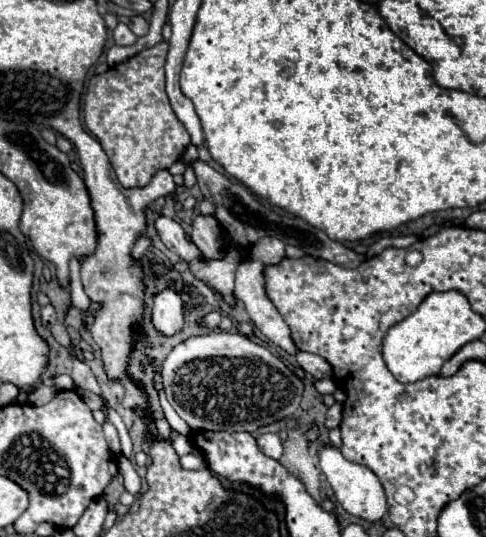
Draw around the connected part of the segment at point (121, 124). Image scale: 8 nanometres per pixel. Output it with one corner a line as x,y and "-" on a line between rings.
159,42
153,48
141,50
137,56
109,68
105,74
97,74
89,80
83,110
85,110
85,124
89,132
101,142
109,162
125,188
139,188
149,184
151,176
159,170
169,168
179,160
183,150
189,146
189,134
185,126
173,116
169,108
169,98
165,96
165,58
167,58
167,42

